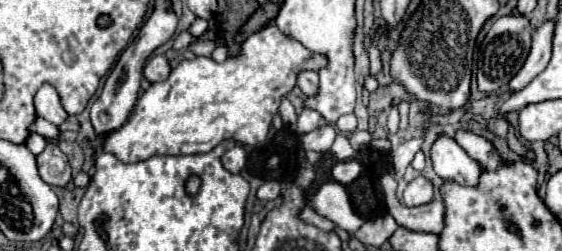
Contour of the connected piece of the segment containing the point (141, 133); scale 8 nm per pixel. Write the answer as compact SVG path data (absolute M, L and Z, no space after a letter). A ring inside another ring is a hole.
M269 23L261 31L247 37L241 45L237 57L227 57L223 63L217 63L209 57L183 59L165 81L153 83L137 101L129 121L111 131L107 139L99 141L99 151L109 151L117 155L123 163L139 163L153 155L195 155L207 153L217 147L223 139L235 139L243 145L263 143L273 117L279 113L281 99L287 97L297 85L301 71L321 71L327 67L327 57L307 51L297 39L283 35L275 23Z

